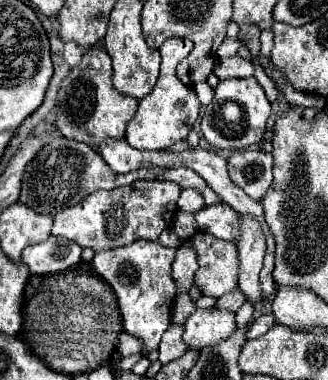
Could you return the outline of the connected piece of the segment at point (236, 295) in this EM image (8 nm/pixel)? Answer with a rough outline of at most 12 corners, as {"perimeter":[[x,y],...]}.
{"perimeter":[[240,288],[218,298],[216,306],[236,312],[246,300]]}

